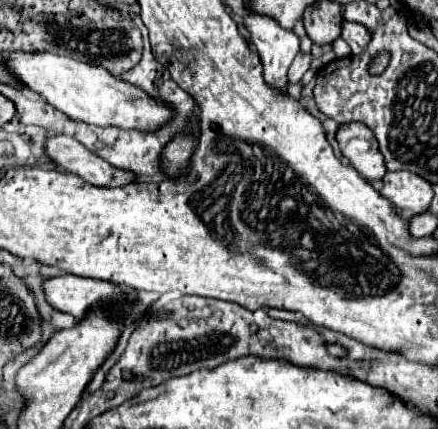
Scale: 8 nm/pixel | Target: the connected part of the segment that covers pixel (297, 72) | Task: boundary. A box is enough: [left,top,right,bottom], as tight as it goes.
[288,50,314,82]

